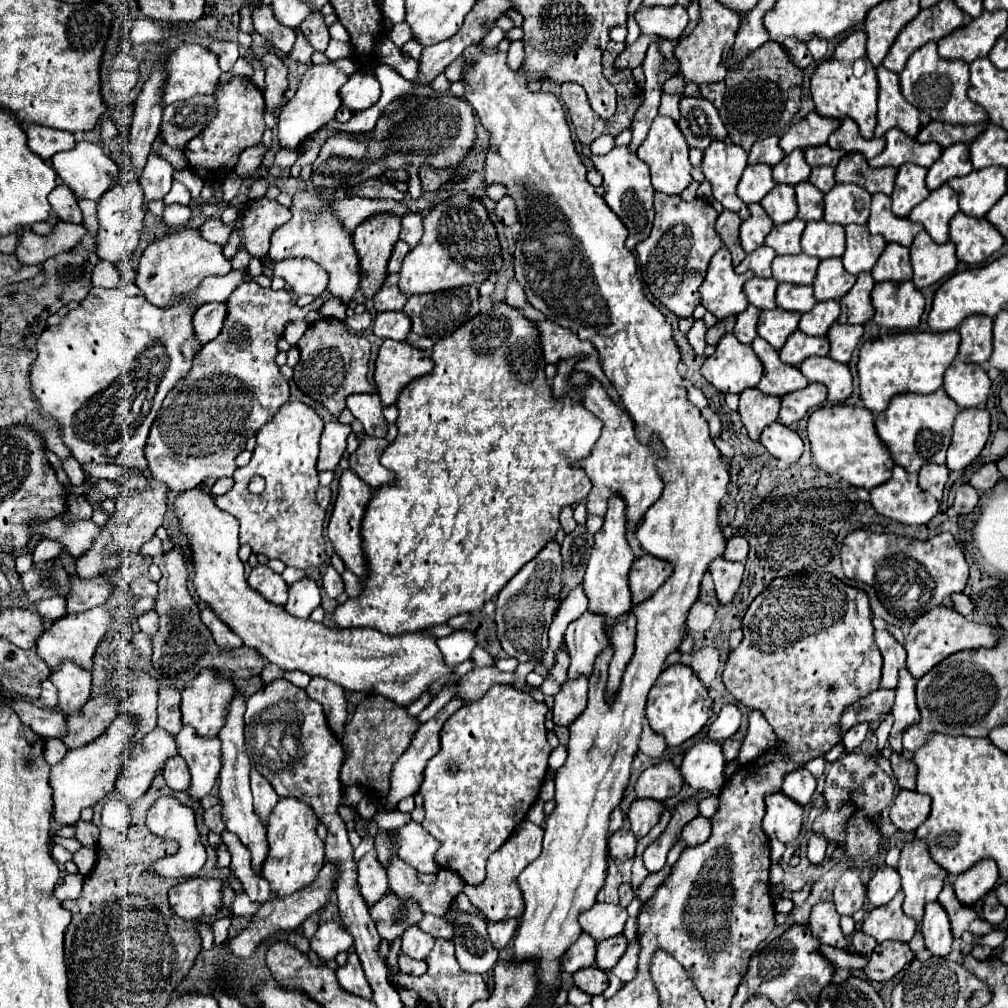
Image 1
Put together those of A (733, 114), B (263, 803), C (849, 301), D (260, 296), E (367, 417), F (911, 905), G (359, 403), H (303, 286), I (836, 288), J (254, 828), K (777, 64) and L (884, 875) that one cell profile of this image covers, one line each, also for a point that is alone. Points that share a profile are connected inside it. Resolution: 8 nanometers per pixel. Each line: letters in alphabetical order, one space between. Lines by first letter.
A K
B
C
D
E G
F
H
I
J
L

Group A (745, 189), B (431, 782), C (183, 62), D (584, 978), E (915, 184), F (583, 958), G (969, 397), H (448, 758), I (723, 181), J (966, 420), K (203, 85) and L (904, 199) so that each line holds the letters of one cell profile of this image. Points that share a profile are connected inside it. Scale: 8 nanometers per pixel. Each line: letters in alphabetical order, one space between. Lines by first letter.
A
B H
C K
D
E L
F
G
I
J

